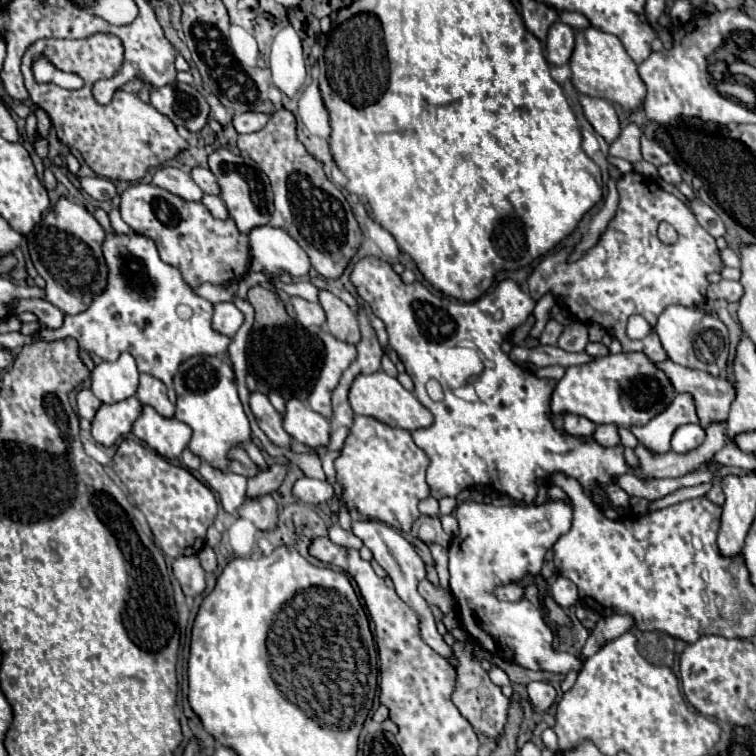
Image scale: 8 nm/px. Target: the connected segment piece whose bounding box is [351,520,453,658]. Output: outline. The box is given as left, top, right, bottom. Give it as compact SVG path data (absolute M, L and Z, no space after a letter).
M355 520L355 522L351 522L351 532L353 532L357 538L361 538L361 542L373 552L373 558L387 570L389 578L391 578L393 584L395 584L395 590L397 590L399 598L405 600L405 602L419 614L423 640L425 640L439 656L451 658L451 656L453 656L453 648L451 648L451 646L443 640L443 636L437 632L433 614L431 614L427 602L425 602L425 600L419 596L419 592L417 592L419 580L425 578L425 566L423 566L423 560L419 558L419 554L413 550L413 546L411 546L399 532L395 532L395 528L391 528L391 526L383 524L383 522L377 522L377 520Z

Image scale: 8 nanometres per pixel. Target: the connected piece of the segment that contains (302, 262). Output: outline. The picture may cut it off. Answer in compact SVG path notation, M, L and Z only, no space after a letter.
M259 226L249 232L251 240L251 272L267 270L275 276L287 272L291 276L307 276L311 264L307 252L281 228Z

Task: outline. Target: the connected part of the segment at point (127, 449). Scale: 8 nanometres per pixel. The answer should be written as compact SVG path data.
M131 438L119 444L113 460L117 478L127 486L137 508L145 514L149 528L163 552L171 558L197 554L203 548L207 528L213 524L217 514L217 500L213 492L191 472L187 472L187 468L165 462L157 452Z

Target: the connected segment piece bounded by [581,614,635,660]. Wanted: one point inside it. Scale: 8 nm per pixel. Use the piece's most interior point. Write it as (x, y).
(610, 628)

